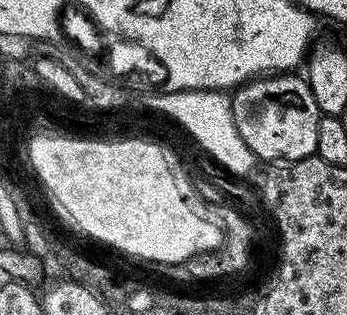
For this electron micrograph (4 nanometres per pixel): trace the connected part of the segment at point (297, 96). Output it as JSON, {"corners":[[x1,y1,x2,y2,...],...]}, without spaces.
{"corners":[[298,74,260,76,246,81,245,84,239,84,230,96,232,118,236,122,236,130,240,130,240,138,244,138,248,150,252,150,259,161,270,160,266,162,291,164,316,153,316,126,320,115,316,98,312,98,312,90,305,79,301,75,294,75]]}

